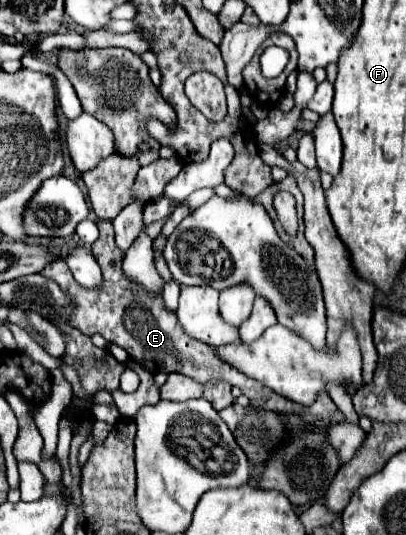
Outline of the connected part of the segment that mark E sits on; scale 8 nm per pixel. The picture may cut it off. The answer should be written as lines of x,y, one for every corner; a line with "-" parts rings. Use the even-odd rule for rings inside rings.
98,221
98,229
100,229
100,237
92,243
92,253
94,253
96,261
100,263
102,277
104,277
98,289
82,289
62,259
57,259
52,265
46,265
42,271
44,277
54,279
60,288
74,299
76,309
72,315
72,325
78,327
80,331
84,331
84,335
92,337
92,335
100,333
108,343
122,347
130,355
132,361
136,361
150,373
160,373
160,371
184,373
198,383
220,379
220,381
226,381
226,383
238,387
256,407
266,407
272,411
280,411
284,415
298,415
306,423
316,423
316,421
322,421
328,425
330,423
346,423
344,413
334,405
334,401
328,397
328,393
320,393
312,405
304,407
300,403
294,403
294,401
274,393
272,389
264,387
256,379
244,375
240,369
222,361
210,345
190,339
178,325
176,315
172,311
168,311
168,307
164,305
162,293
148,295
148,291
144,291
144,287
136,287
136,283
128,283
128,279
124,279
124,271
122,271
124,251
120,251
120,247
116,247
116,243
114,243
112,223

